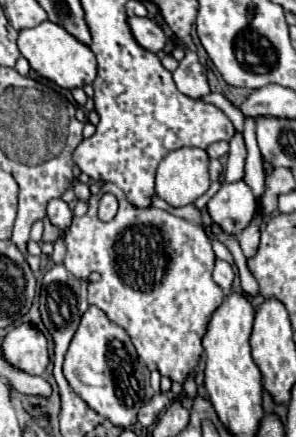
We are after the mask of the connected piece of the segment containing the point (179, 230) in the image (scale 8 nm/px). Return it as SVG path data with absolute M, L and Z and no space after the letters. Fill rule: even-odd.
M103 183L101 191L97 195L91 195L89 211L83 217L73 217L65 241L67 271L71 271L71 275L75 275L77 279L87 281L89 303L97 305L101 311L107 313L113 323L127 331L137 349L139 361L145 363L149 371L157 369L163 377L169 377L177 383L183 383L189 375L197 375L201 371L201 339L207 331L207 321L211 313L223 303L225 295L221 287L211 279L215 253L205 231L199 225L179 219L163 209L137 209L127 201L125 193L117 185ZM105 193L113 193L119 199L119 211L109 223L103 223L97 217L97 203ZM91 273L99 273L99 279L89 281Z

